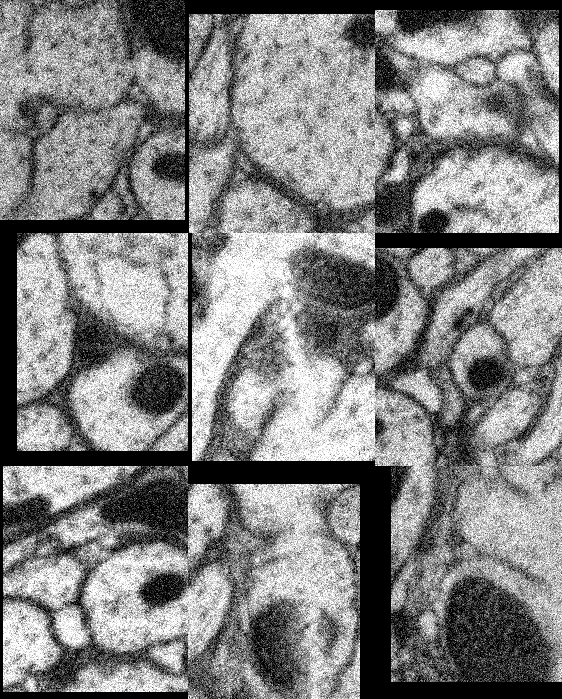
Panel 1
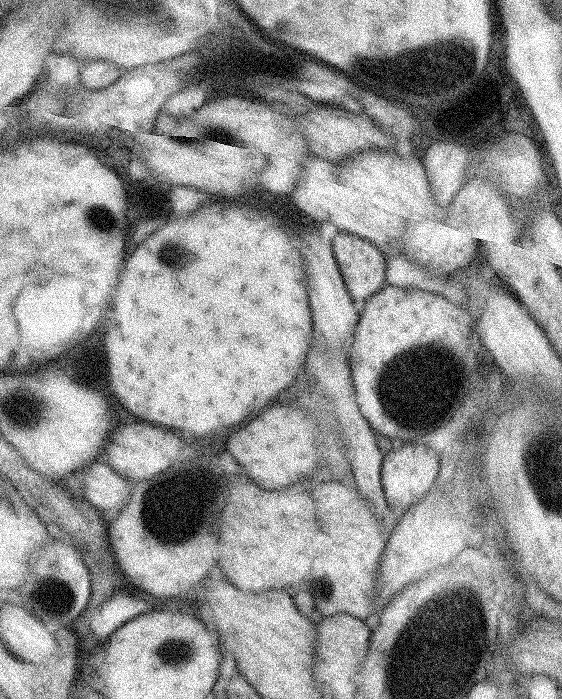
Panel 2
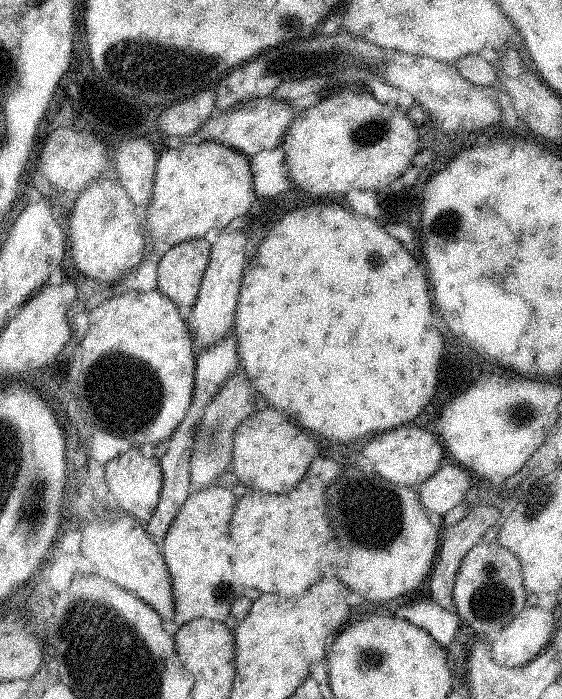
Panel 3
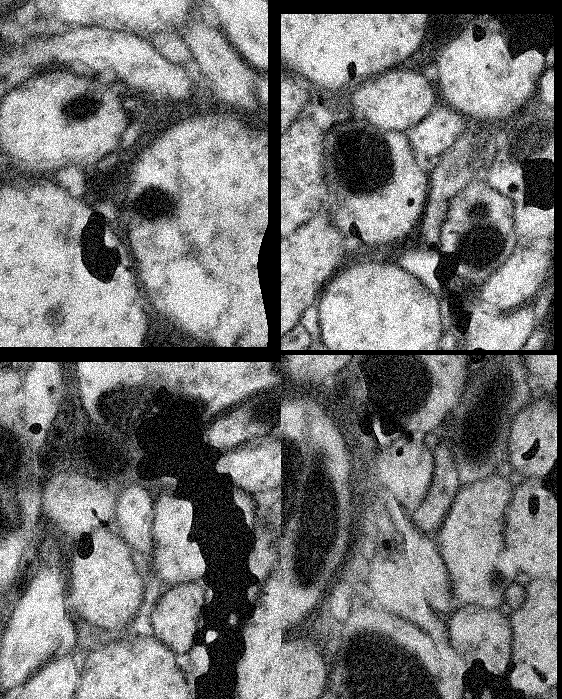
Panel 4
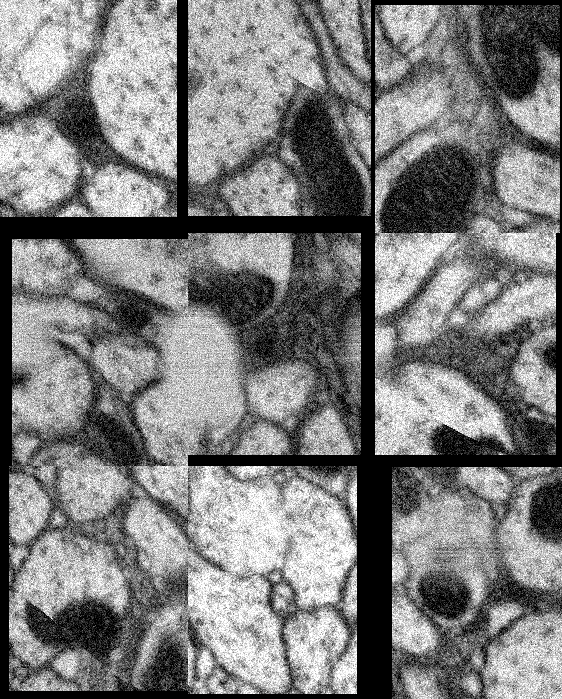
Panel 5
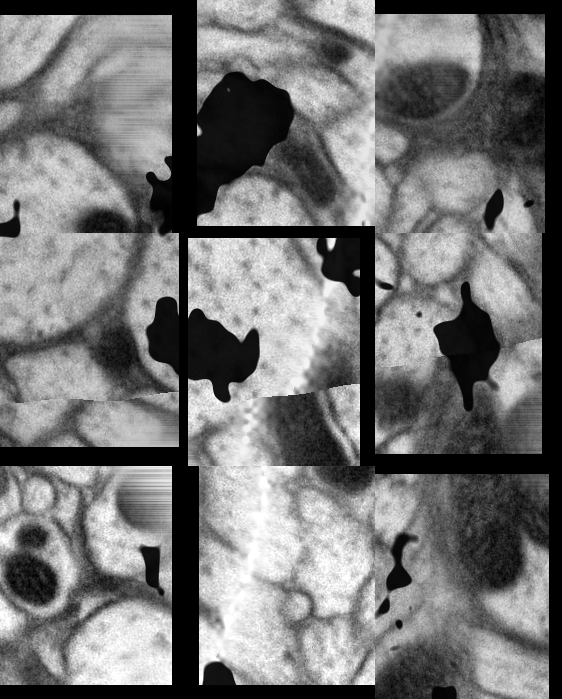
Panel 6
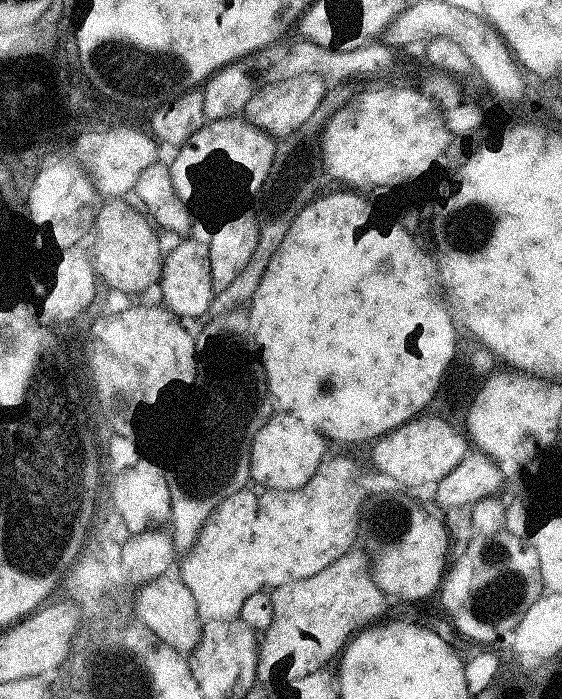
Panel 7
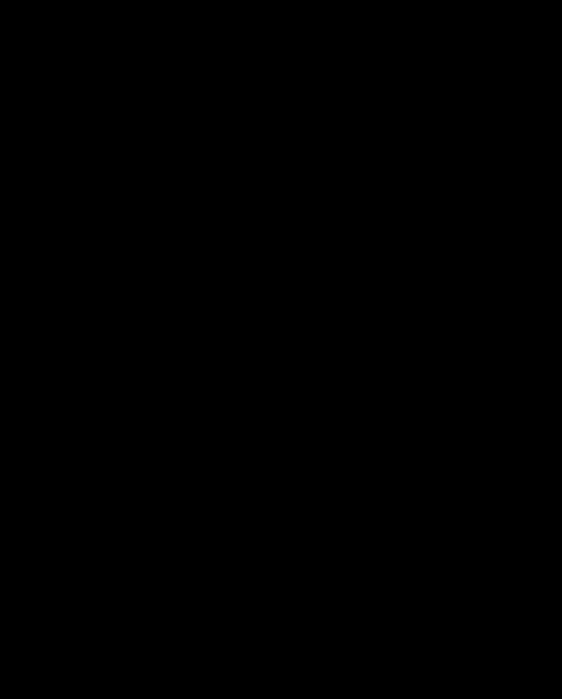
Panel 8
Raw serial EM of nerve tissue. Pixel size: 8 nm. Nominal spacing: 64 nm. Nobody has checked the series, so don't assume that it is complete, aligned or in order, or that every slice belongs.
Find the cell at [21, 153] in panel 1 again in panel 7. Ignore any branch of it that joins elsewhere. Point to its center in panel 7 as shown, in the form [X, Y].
[227, 664]

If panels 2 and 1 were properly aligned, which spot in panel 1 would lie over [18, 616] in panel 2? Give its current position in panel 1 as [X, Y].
[523, 394]

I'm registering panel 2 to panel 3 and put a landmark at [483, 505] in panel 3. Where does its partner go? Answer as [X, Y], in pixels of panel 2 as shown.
[60, 500]

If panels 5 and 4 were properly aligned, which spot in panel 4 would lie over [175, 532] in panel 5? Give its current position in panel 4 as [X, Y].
[37, 680]

